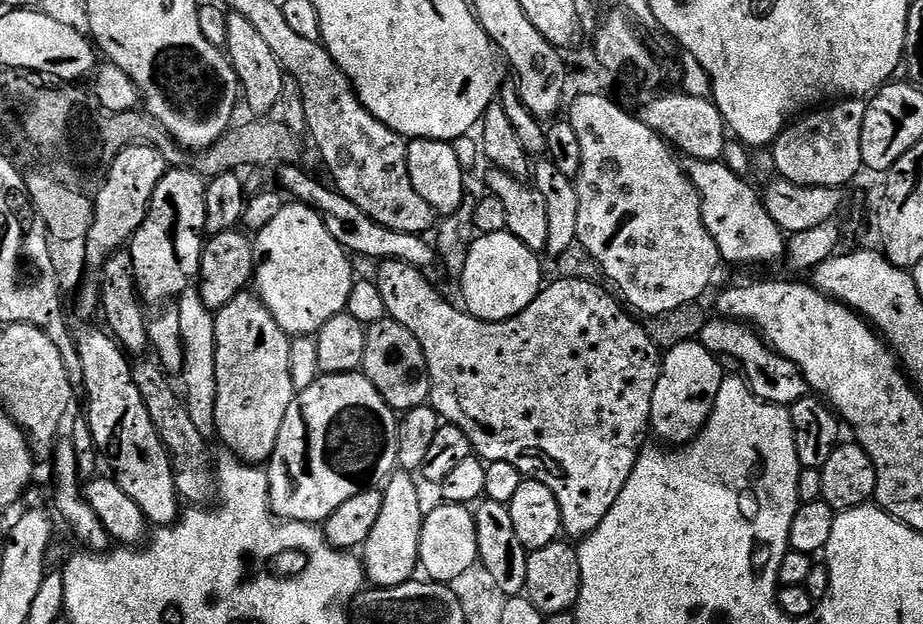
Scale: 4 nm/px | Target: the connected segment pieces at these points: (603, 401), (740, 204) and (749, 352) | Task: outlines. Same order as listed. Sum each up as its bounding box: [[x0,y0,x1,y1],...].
[[375,260,662,538],[686,159,786,264],[698,318,810,406]]

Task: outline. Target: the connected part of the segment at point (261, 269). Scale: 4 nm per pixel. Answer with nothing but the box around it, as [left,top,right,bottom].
[254,202,354,337]

